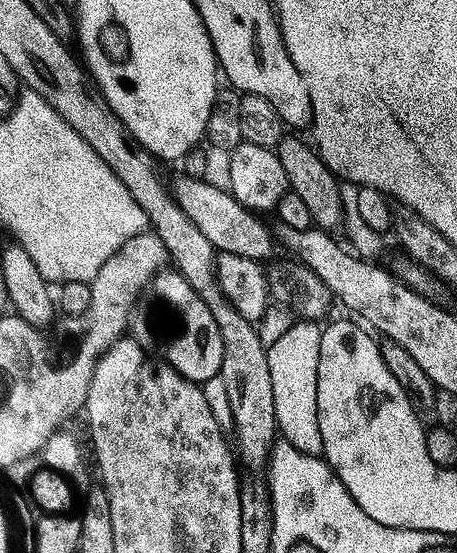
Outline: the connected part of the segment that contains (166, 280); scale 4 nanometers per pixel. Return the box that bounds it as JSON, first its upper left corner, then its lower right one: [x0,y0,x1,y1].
[128,271,222,383]

